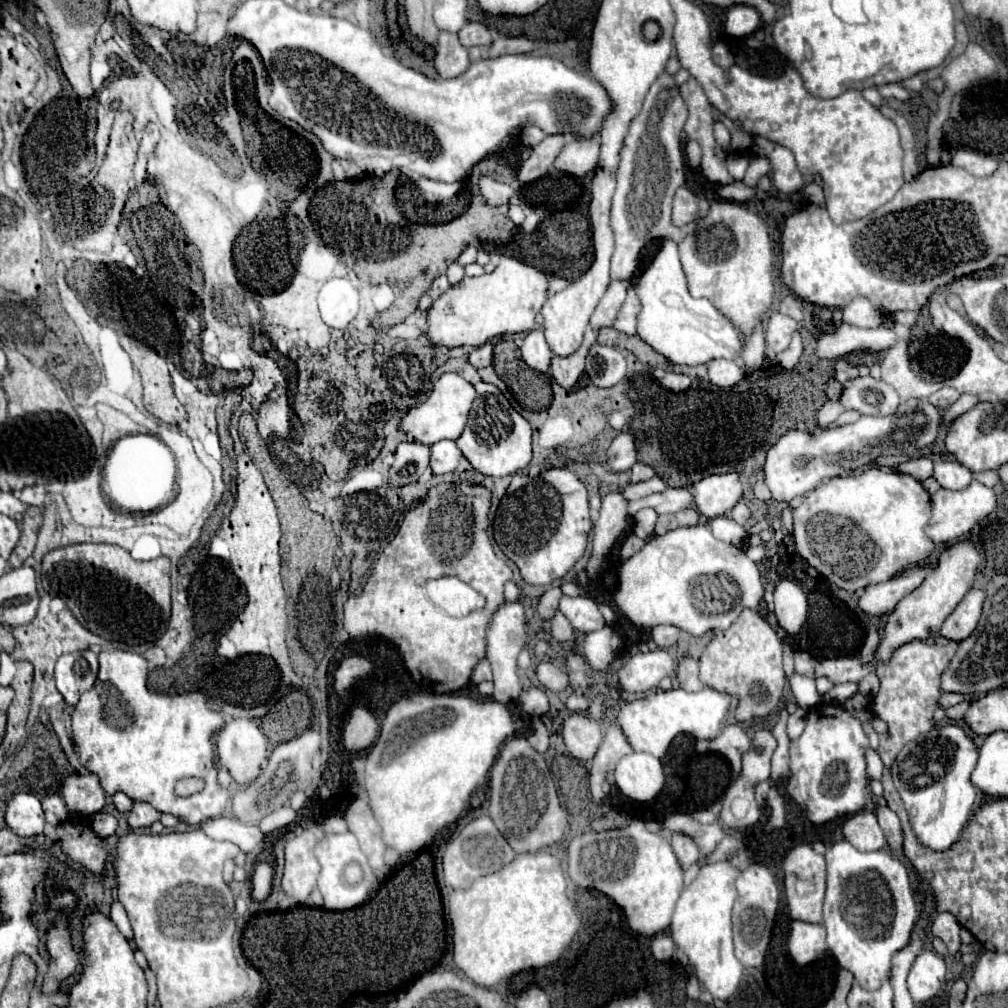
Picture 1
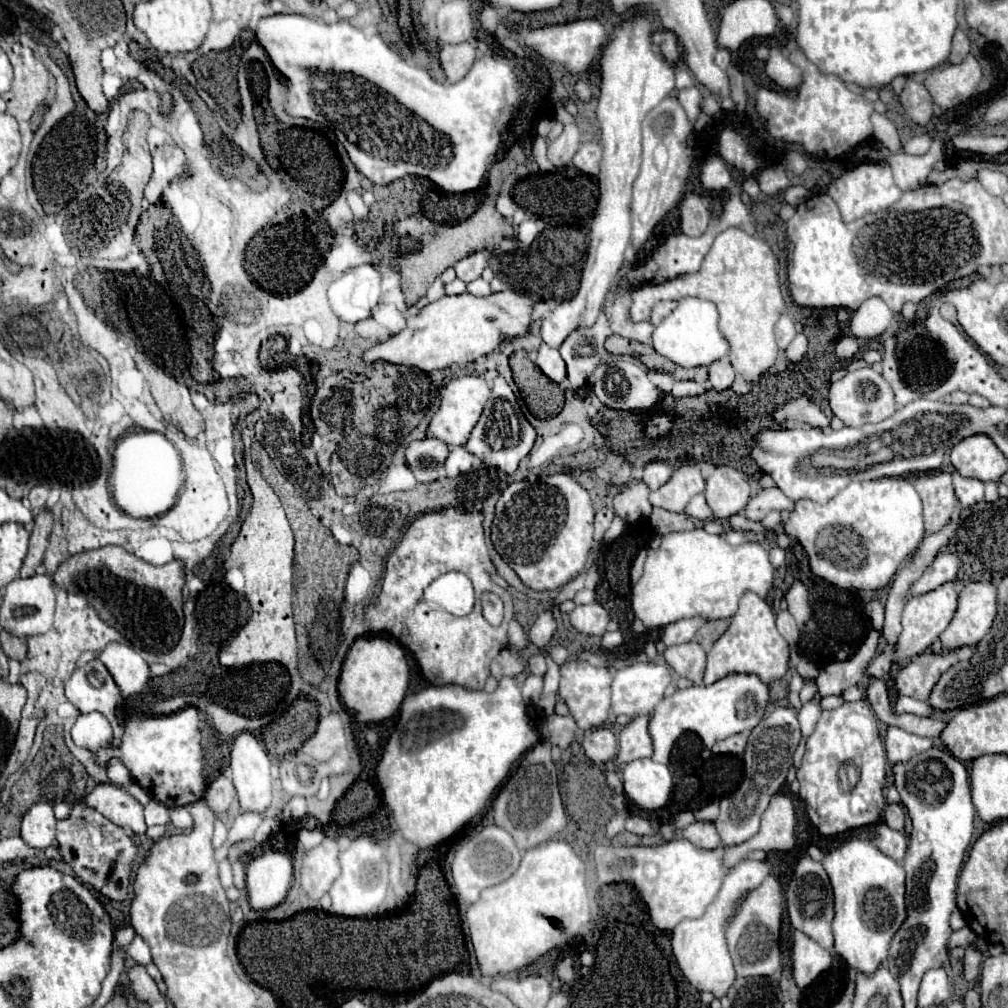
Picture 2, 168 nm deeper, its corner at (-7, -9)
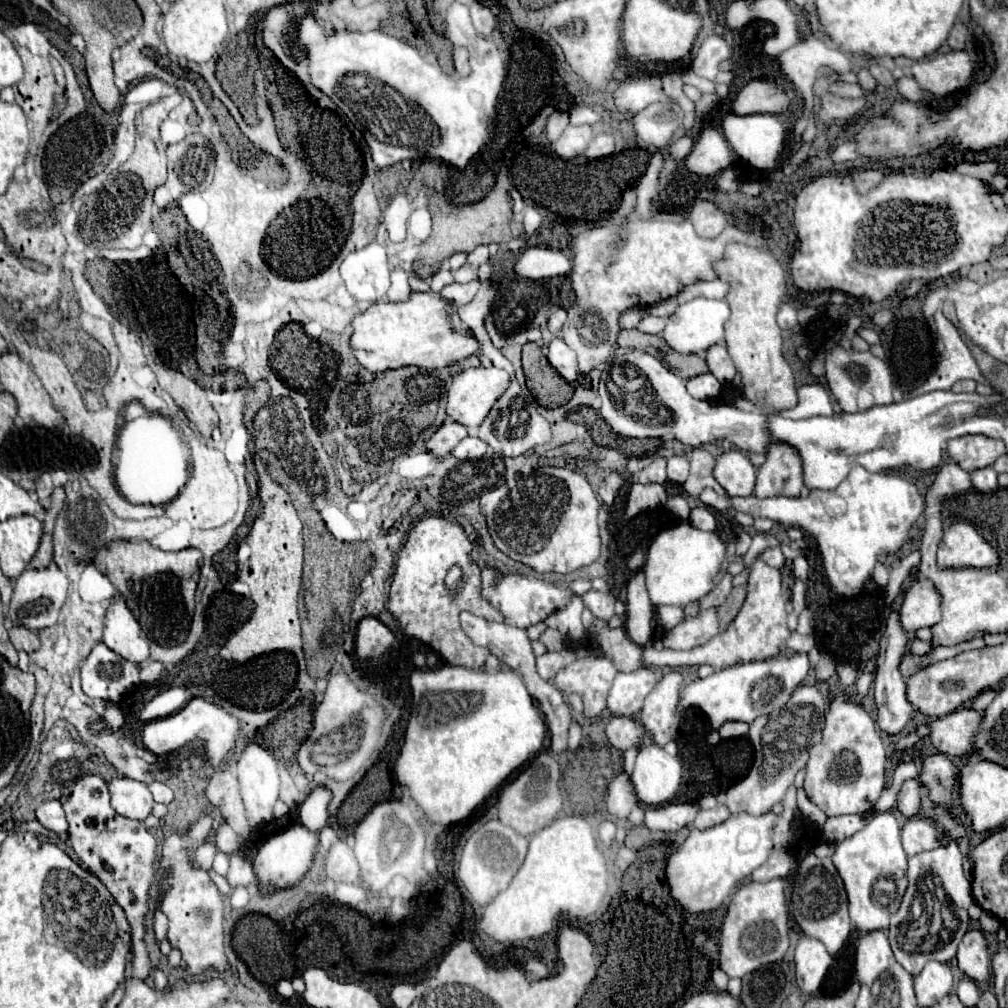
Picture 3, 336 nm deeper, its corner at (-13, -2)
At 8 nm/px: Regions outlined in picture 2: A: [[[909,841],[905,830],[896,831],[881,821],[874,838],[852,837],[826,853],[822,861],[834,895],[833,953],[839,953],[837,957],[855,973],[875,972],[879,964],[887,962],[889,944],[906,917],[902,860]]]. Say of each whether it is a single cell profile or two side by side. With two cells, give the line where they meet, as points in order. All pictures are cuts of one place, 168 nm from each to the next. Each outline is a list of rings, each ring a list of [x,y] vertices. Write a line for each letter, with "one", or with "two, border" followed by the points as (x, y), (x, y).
A: two, border (874, 838), (873, 841), (886, 854), (901, 864)

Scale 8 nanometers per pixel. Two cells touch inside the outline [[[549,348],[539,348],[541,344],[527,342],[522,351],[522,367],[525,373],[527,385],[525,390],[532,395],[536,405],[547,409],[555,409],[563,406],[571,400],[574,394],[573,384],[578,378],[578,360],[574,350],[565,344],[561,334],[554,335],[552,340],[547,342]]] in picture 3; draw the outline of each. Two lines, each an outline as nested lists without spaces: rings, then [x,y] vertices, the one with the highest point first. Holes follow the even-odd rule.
[[[561,334],[554,335],[552,340],[547,342],[549,348],[544,348],[547,360],[560,376],[567,382],[576,384],[578,378],[578,360],[574,350],[565,344]]]
[[[529,341],[522,348],[522,367],[527,380],[525,390],[532,395],[536,405],[547,409],[559,408],[571,400],[574,387],[551,366],[540,345]]]

